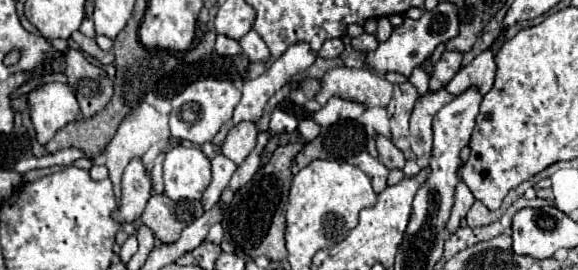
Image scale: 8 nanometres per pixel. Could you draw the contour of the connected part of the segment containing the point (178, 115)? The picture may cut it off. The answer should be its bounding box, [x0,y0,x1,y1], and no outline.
[169,80,241,144]

